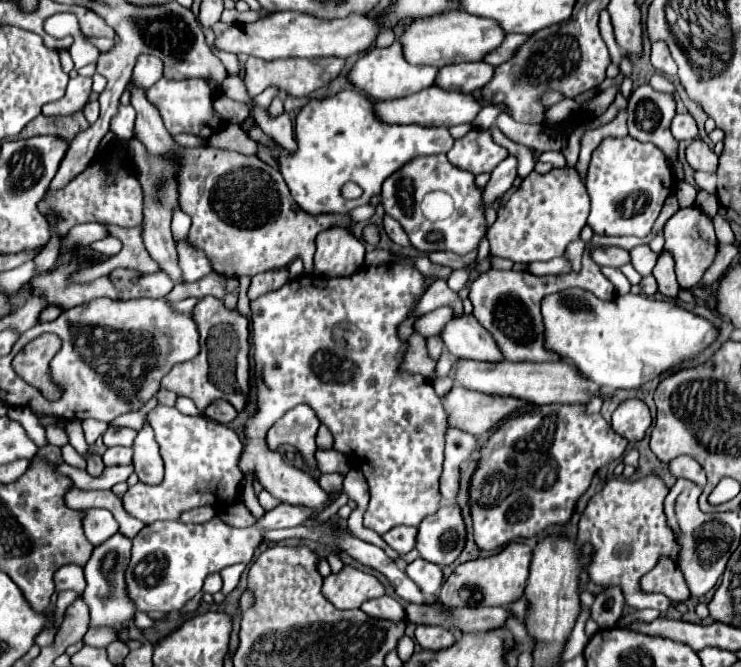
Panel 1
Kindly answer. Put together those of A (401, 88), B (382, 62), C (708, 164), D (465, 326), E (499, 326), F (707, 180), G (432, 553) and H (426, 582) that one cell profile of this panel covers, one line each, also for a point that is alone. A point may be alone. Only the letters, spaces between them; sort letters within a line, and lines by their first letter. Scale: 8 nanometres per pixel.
A B
C
D
E
F
G
H

